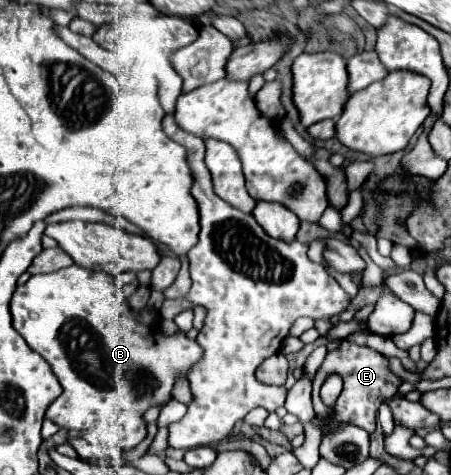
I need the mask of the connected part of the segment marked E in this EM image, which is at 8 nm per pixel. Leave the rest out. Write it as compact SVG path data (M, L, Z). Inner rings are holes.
M341 341L341 345L333 351L327 353L325 361L321 363L319 371L313 377L313 407L315 407L315 415L317 417L331 417L337 423L343 425L357 425L361 429L365 429L369 434L376 429L377 409L383 401L391 399L397 393L401 379L397 375L393 375L387 367L387 357L383 357L381 353L369 349L369 347L359 347L351 341ZM329 373L339 373L343 377L343 391L339 395L339 399L335 401L335 405L327 407L321 397L319 397L319 389L325 381L325 377Z

